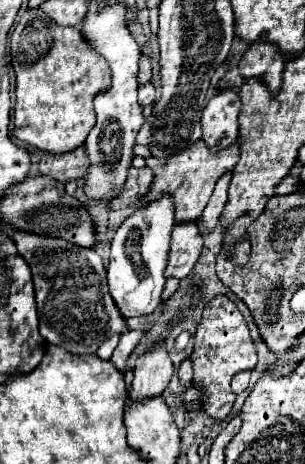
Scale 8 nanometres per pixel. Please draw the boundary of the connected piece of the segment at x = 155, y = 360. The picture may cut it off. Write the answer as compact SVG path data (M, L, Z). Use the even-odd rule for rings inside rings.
M166 334L152 350L138 356L138 360L136 360L134 380L130 386L130 396L134 400L146 398L146 396L148 398L160 396L166 390L166 386L174 374L174 364L170 360L170 354L166 352L164 338L166 338Z

